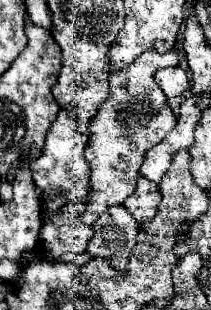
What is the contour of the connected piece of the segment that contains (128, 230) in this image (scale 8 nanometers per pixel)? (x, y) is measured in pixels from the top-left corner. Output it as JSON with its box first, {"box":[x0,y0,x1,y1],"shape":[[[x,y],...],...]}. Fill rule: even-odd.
{"box":[87,206,139,272],"shape":[[[111,206],[93,224],[93,232],[95,234],[87,244],[87,252],[109,260],[111,268],[117,272],[127,272],[127,260],[135,248],[139,232],[137,220],[123,206]]]}

